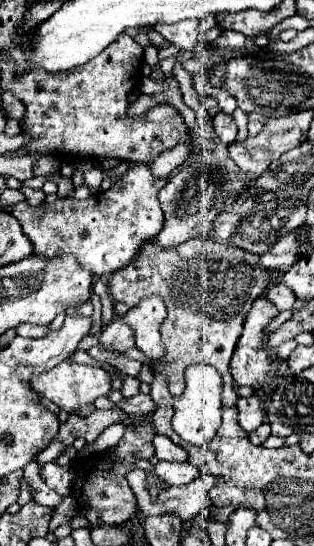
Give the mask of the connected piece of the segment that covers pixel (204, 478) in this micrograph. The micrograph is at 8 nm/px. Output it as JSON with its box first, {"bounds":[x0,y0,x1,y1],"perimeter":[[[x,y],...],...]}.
{"bounds":[126,469,214,521],"perimeter":[[[132,469],[126,479],[138,499],[138,507],[144,517],[174,513],[182,521],[190,521],[194,515],[200,513],[200,509],[204,507],[204,497],[208,497],[208,491],[214,487],[214,477],[208,477],[208,473],[200,473],[200,477],[188,485],[164,489],[154,501],[142,481],[140,469]]]}

